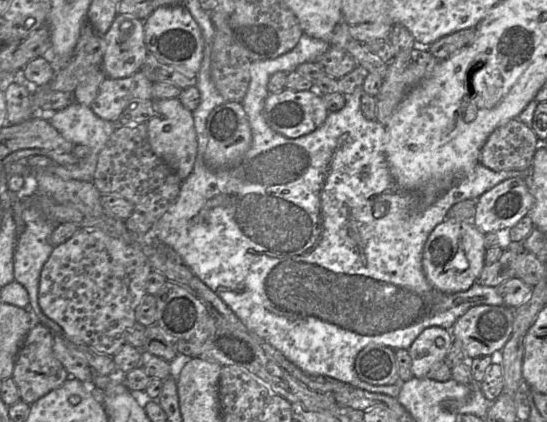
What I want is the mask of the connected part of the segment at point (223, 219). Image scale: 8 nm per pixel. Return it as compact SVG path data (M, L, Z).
M303 33L299 42L294 47L296 50L291 54L278 59L256 60L251 63L249 86L241 101L252 130L251 147L238 163L228 168L213 170L207 166L204 160L204 153L207 147L206 123L209 114L204 122L201 117L201 114L203 116L207 112L210 103L208 96L210 94L208 94L208 90L205 87L205 74L209 62L210 44L205 44L203 59L200 69L196 74L195 84L195 87L200 92L200 103L192 112L198 141L197 157L192 172L182 182L179 196L165 214L153 225L150 231L156 241L166 244L179 254L182 262L232 309L250 333L255 333L264 341L270 343L302 371L309 375L327 376L370 393L379 393L397 398L401 390L401 384L405 381L399 379L399 382L393 385L372 385L362 381L354 368L357 354L369 344L384 345L392 349L408 350L419 334L427 328L438 326L446 330L451 330L458 318L474 306L504 305L504 301L496 287L483 286L478 282L474 283L467 291L453 294L443 293L434 288L428 282L423 270L423 249L431 232L437 225L447 219L447 213L453 205L467 199L478 199L486 191L506 179L524 178L528 180L530 173L517 170L493 171L481 163L477 163L472 172L466 173L465 176L453 182L448 189L436 198L425 199L419 193L401 190L394 181L388 167L386 157L386 146L388 143L387 128L377 120L367 119L361 111L361 97L364 94L363 86L357 87L350 95L345 95L345 106L338 112L329 113L325 122L313 132L298 138L288 138L274 131L265 119L265 101L270 94L268 90L269 79L276 72L282 71L290 73L295 71L302 63L315 62L316 58L325 53L329 47L329 43L308 35L304 36Z

